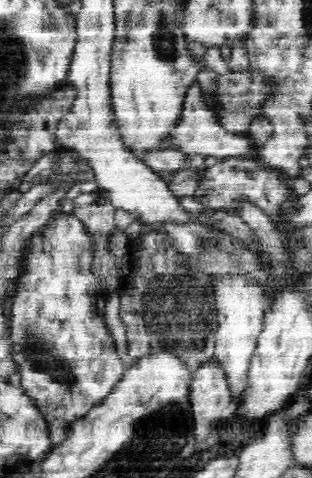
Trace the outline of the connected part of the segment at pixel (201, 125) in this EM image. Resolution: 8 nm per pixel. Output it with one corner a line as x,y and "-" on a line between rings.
193,80
191,86
186,88
183,108
181,108
179,118
173,123
169,132
160,140
160,150
172,150
173,152
184,154
185,157
201,154
201,156
205,157
211,155
217,159
235,155
251,158
252,150
249,150
249,148
252,147
249,144
251,142
249,136
244,133
232,133
225,129
219,118
215,118
218,111
205,106
205,103
201,102
199,94
201,94
200,83
197,80

